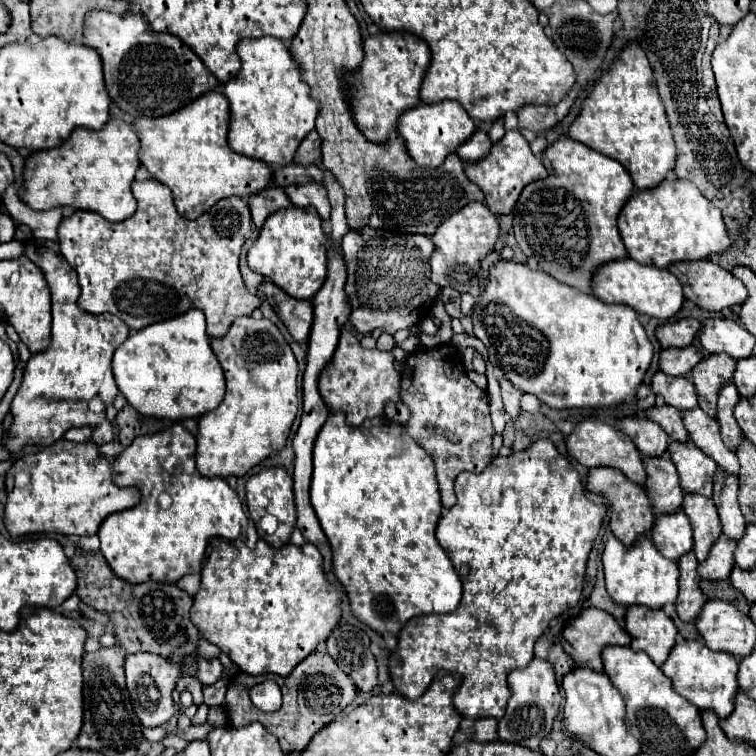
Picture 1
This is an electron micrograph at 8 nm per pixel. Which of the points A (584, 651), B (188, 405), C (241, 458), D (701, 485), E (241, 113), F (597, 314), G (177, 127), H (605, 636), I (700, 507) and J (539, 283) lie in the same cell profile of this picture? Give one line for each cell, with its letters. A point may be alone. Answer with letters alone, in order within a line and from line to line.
A H
B
C
D
E
F J
G
I

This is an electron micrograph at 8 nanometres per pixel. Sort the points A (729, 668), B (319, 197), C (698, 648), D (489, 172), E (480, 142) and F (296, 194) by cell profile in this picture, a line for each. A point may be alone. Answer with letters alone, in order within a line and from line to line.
A C
B F
D
E

